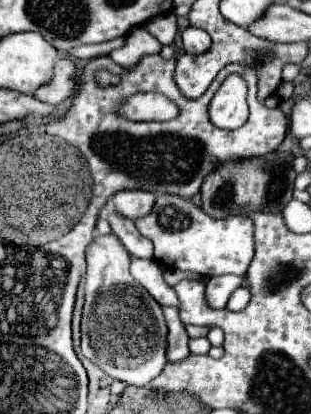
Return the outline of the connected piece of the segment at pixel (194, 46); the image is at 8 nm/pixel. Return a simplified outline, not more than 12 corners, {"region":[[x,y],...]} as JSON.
{"region":[[188,26],[182,32],[184,50],[202,54],[210,48],[206,30]]}

